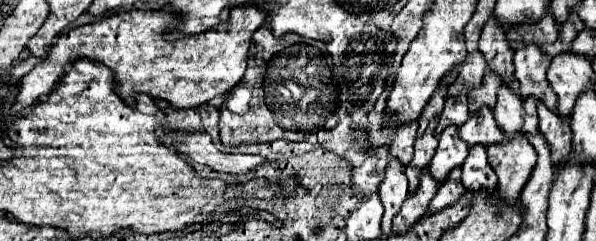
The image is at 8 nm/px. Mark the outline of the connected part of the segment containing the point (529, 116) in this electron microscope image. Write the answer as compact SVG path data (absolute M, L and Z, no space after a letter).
M506 83L498 89L498 101L494 107L494 117L498 127L512 137L514 133L536 133L538 131L538 113L536 97L520 97Z

